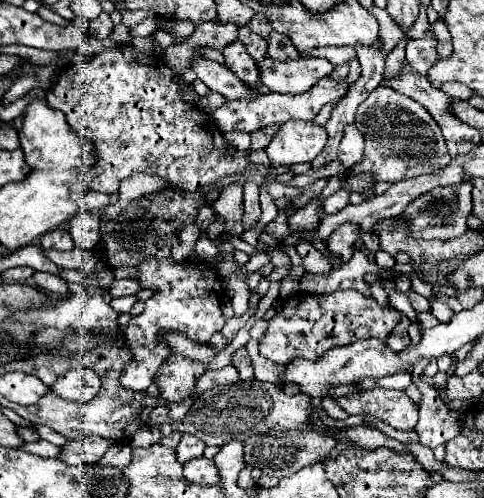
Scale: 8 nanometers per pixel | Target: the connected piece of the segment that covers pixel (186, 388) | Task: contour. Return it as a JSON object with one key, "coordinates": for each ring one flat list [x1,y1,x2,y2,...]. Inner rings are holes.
{"coordinates":[[169,356,155,378,161,388,161,396,167,402,181,402,193,392,195,380,205,370,205,364,195,364,195,360,183,360,183,356]]}

